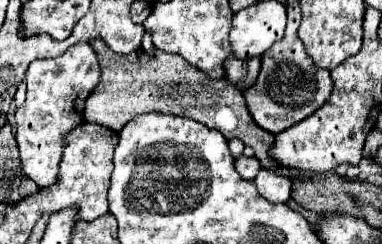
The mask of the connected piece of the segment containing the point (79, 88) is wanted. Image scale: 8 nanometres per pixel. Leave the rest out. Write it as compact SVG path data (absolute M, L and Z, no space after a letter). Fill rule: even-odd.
M89 44L71 46L63 56L55 60L35 60L31 62L25 84L27 84L27 100L17 108L17 144L21 152L21 164L27 178L31 178L37 186L49 186L57 178L57 164L63 156L63 140L69 134L69 128L75 128L83 122L83 108L89 94L99 86L101 70L95 50Z

